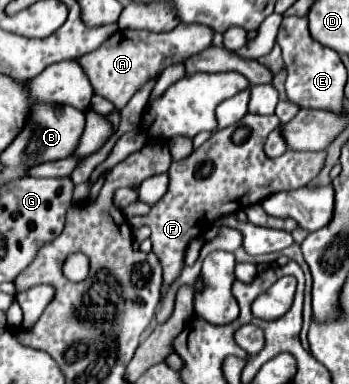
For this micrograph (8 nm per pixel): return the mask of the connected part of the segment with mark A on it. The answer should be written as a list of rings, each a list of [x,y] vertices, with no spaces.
[[[182,22],[174,30],[164,34],[154,34],[148,30],[116,30],[100,48],[84,54],[78,62],[84,66],[84,72],[88,74],[94,92],[110,100],[118,110],[122,110],[144,82],[160,74],[170,64],[184,62],[192,54],[198,54],[210,44],[212,28],[196,22]]]

